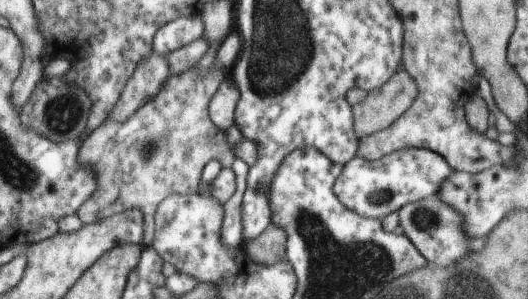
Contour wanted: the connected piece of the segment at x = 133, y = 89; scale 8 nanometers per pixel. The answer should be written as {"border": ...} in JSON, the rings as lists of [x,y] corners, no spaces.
{"border":[[[154,51],[149,57],[145,57],[137,68],[136,76],[124,88],[120,101],[117,101],[116,107],[109,113],[108,119],[123,123],[143,107],[145,102],[153,99],[169,77],[166,56],[157,55]]]}

